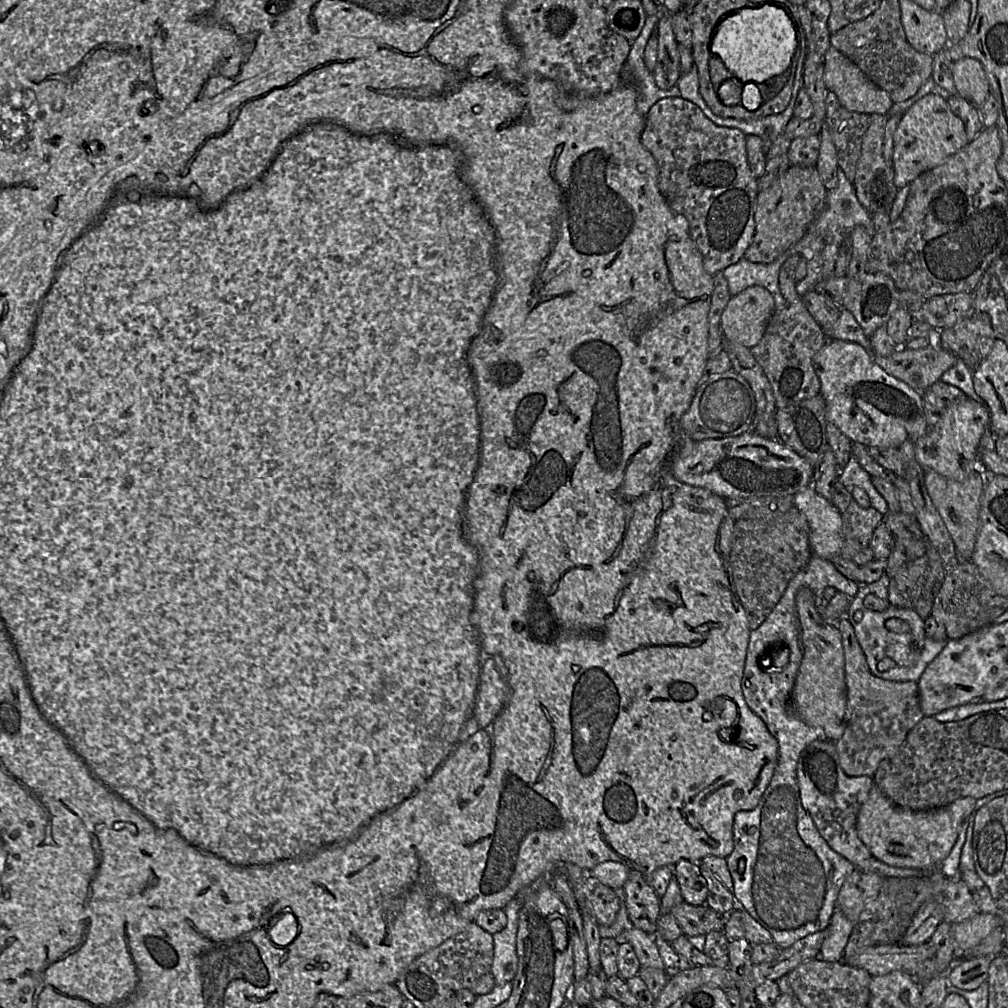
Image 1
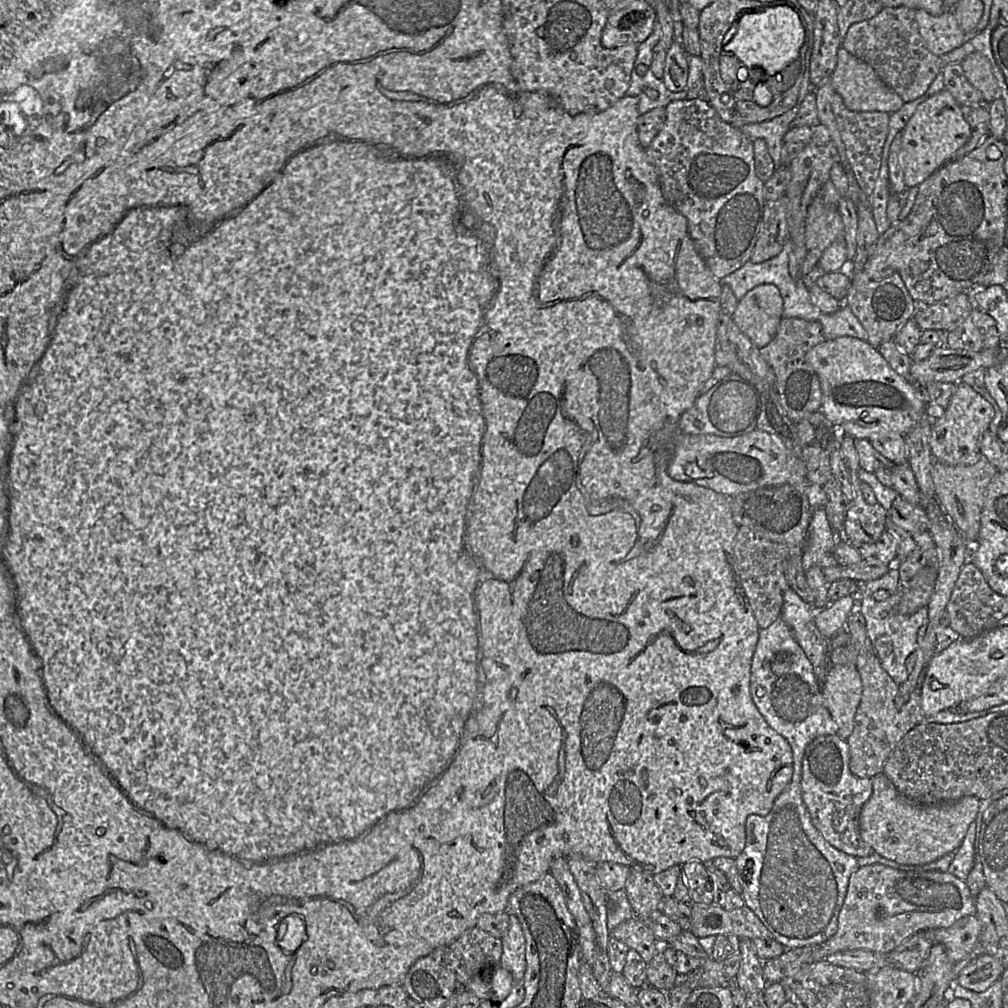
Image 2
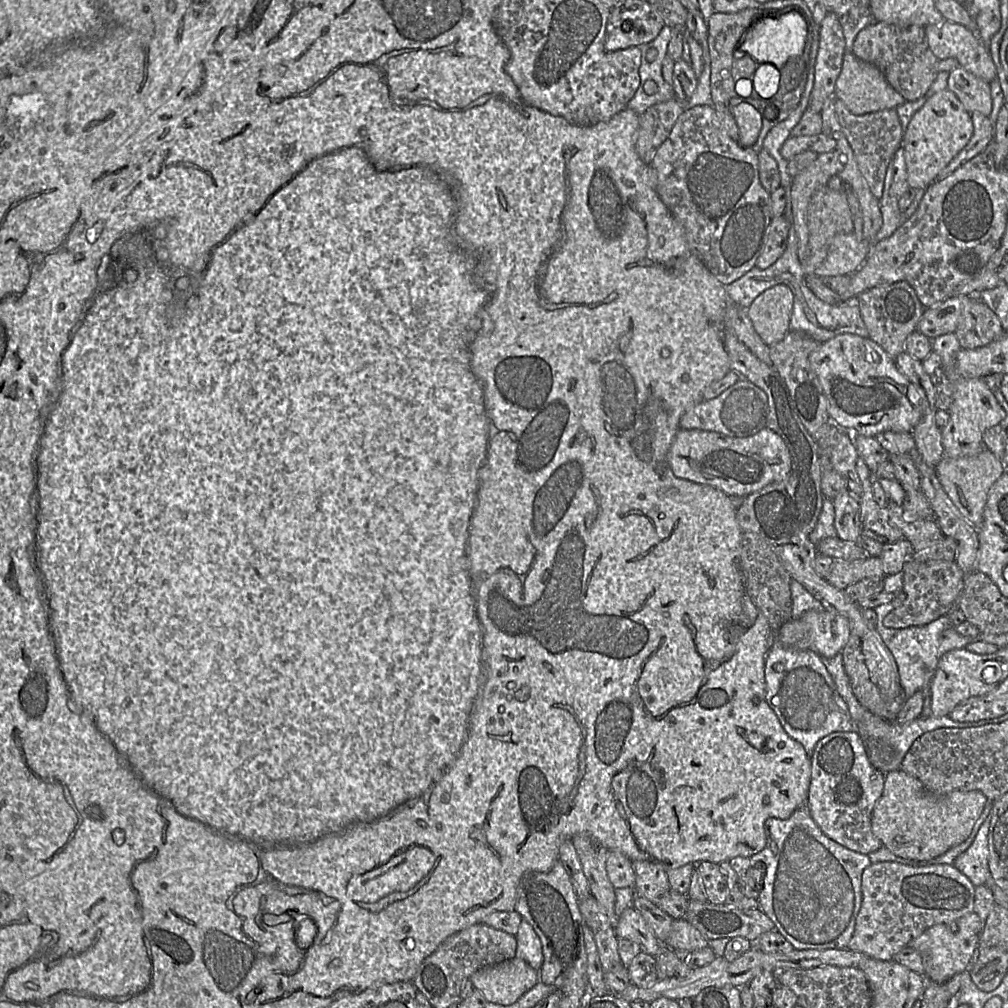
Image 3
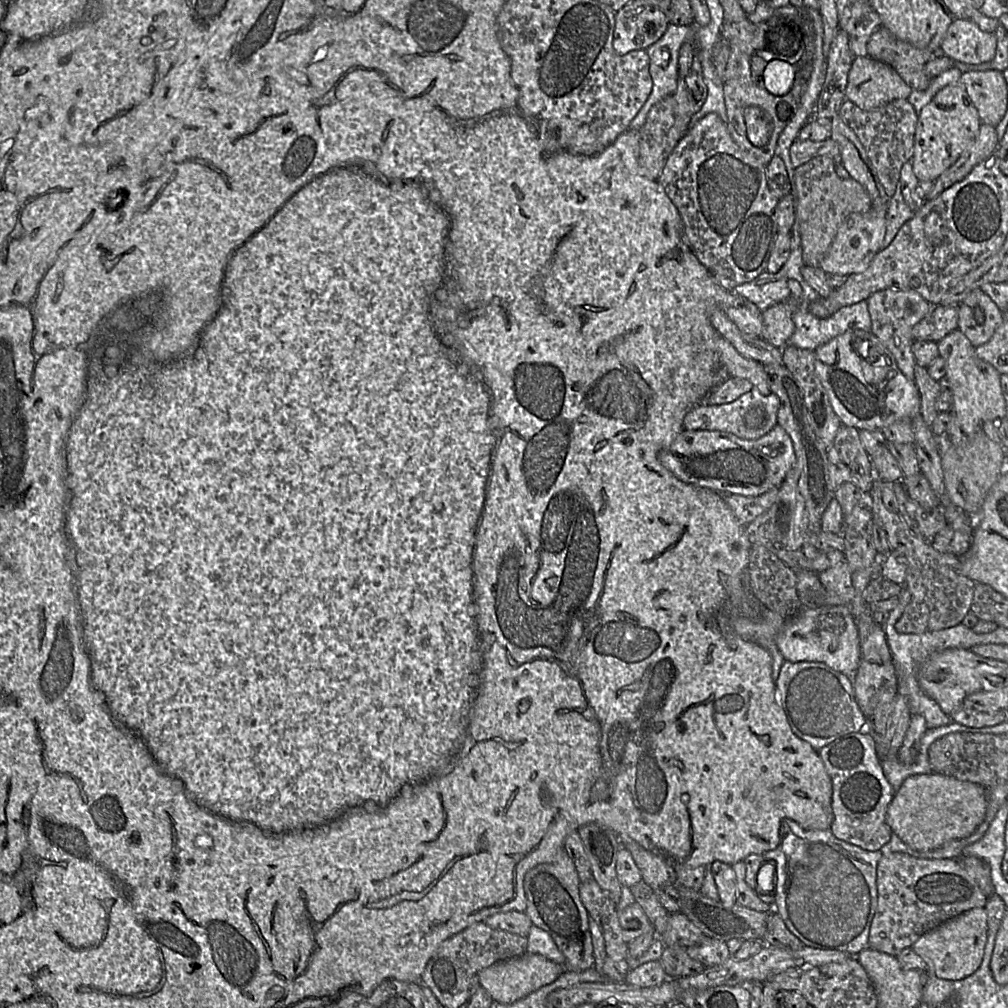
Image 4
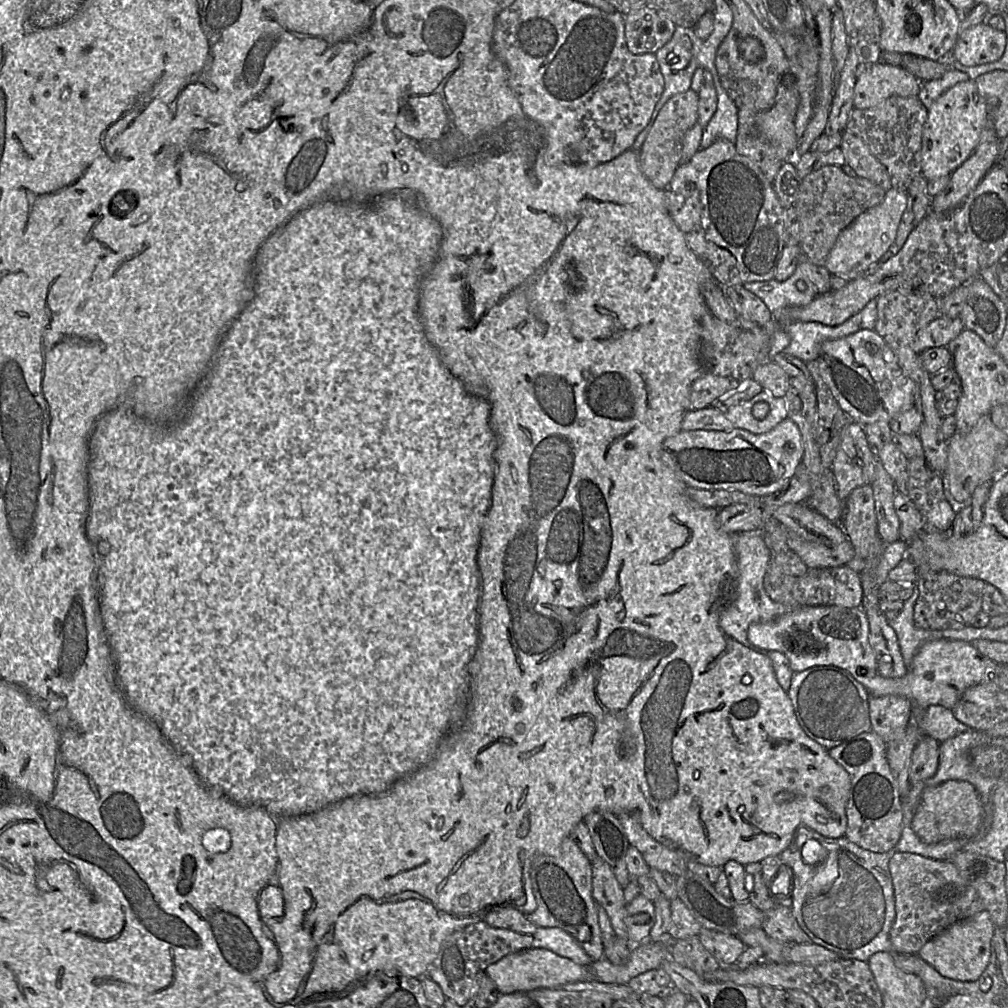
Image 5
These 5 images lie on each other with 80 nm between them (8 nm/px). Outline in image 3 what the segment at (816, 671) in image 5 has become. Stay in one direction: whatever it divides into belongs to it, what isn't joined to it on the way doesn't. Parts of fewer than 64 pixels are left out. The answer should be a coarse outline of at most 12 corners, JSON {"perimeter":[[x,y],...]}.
{"perimeter":[[774,638],[766,700],[810,755],[853,731],[848,705],[812,651]]}

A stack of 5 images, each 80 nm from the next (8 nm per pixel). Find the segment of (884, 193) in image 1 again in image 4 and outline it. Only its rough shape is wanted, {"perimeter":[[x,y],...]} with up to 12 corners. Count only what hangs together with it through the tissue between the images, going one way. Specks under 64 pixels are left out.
{"perimeter":[[907,100],[839,116],[888,198],[913,156],[918,113]]}

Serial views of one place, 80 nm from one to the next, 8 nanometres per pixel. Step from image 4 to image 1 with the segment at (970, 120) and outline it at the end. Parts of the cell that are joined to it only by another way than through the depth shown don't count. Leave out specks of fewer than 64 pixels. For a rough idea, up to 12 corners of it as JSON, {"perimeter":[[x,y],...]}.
{"perimeter":[[930,93],[893,134],[900,189],[968,144],[944,93]]}

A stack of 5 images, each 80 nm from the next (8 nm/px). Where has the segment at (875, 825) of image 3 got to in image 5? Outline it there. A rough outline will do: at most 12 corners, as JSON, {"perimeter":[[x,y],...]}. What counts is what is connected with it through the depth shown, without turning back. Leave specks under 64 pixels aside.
{"perimeter":[[962,780],[925,786],[910,826],[925,843],[971,839],[984,807]]}

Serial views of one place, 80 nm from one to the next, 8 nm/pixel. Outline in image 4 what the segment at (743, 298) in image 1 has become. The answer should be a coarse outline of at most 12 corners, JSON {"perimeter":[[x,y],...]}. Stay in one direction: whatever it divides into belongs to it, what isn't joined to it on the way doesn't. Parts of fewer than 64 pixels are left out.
{"perimeter":[[793,300],[762,311],[762,337],[783,348],[794,333]]}

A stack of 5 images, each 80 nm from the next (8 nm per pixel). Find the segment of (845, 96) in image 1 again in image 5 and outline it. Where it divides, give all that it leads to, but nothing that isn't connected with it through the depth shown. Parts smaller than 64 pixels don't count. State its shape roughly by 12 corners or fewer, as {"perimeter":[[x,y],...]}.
{"perimeter":[[881,61],[858,64],[853,104],[869,109],[922,84]]}

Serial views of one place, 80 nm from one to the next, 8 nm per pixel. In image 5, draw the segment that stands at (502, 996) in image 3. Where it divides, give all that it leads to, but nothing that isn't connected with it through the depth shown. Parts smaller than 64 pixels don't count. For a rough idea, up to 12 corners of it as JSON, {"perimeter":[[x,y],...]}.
{"perimeter":[[544,948],[484,971],[501,994],[594,981],[588,966]]}

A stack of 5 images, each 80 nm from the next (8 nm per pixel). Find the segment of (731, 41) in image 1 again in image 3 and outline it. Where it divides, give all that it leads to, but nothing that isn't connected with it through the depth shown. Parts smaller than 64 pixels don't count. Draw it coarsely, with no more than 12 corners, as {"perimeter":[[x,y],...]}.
{"perimeter":[[797,12],[753,22],[738,50],[782,65],[808,37]]}

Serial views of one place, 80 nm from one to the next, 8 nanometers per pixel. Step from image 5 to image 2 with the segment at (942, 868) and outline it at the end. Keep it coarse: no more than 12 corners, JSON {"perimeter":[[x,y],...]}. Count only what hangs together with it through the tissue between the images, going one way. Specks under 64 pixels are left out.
{"perimeter":[[862,866],[835,935],[763,961],[768,984],[838,951],[888,955],[975,915],[948,871]]}

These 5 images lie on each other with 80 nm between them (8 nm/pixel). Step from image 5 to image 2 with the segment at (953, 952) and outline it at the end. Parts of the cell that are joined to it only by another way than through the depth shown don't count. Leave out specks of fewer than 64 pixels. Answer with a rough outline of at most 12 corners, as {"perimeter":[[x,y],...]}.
{"perimeter":[[968,915],[946,928],[924,930],[956,963],[973,949],[982,925]]}

